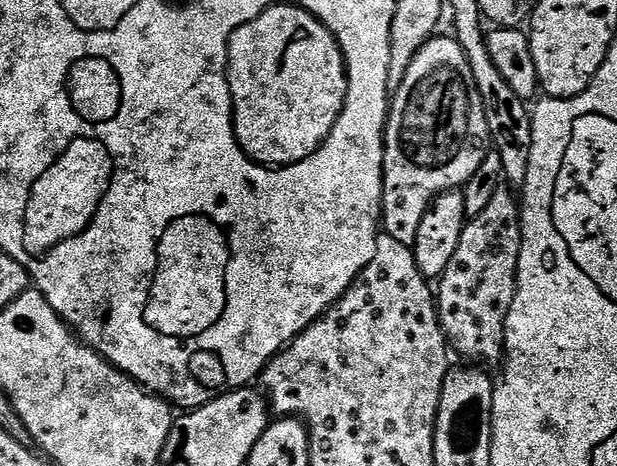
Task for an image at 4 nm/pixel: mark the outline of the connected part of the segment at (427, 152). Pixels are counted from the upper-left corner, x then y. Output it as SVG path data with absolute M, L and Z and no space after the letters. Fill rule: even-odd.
M432 36L428 39L426 44L413 57L412 63L409 64L404 79L401 81L401 86L393 91L393 97L390 99L387 111L387 133L383 135L383 212L381 226L386 234L393 236L393 240L401 240L401 244L410 247L415 245L415 237L417 236L417 228L421 224L421 216L425 216L425 212L431 206L431 201L438 194L444 194L447 190L458 190L465 185L473 176L473 172L477 172L477 168L481 168L481 160L485 160L485 156L489 153L485 108L482 107L482 98L478 95L477 84L473 80L473 73L470 71L465 52L462 51L461 44L454 37L439 37Z

